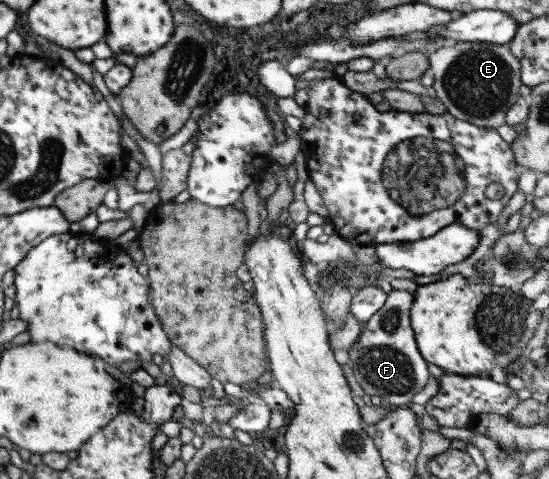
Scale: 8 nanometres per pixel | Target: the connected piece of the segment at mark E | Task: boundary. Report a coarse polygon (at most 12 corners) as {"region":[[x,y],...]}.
{"region":[[506,45],[429,54],[435,98],[475,126],[505,124],[521,66]]}

